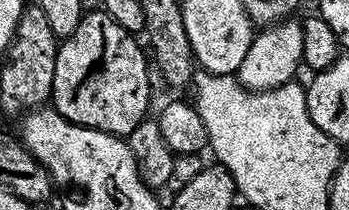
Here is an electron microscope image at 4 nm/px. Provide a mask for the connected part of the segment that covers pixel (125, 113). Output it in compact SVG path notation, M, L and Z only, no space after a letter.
M118 23L104 24L105 51L103 52L103 77L83 93L83 101L79 101L79 125L85 129L95 129L98 133L109 133L120 139L130 138L130 133L139 129L139 124L147 117L147 108L151 105L151 69L147 66L148 50L139 46L134 32Z

